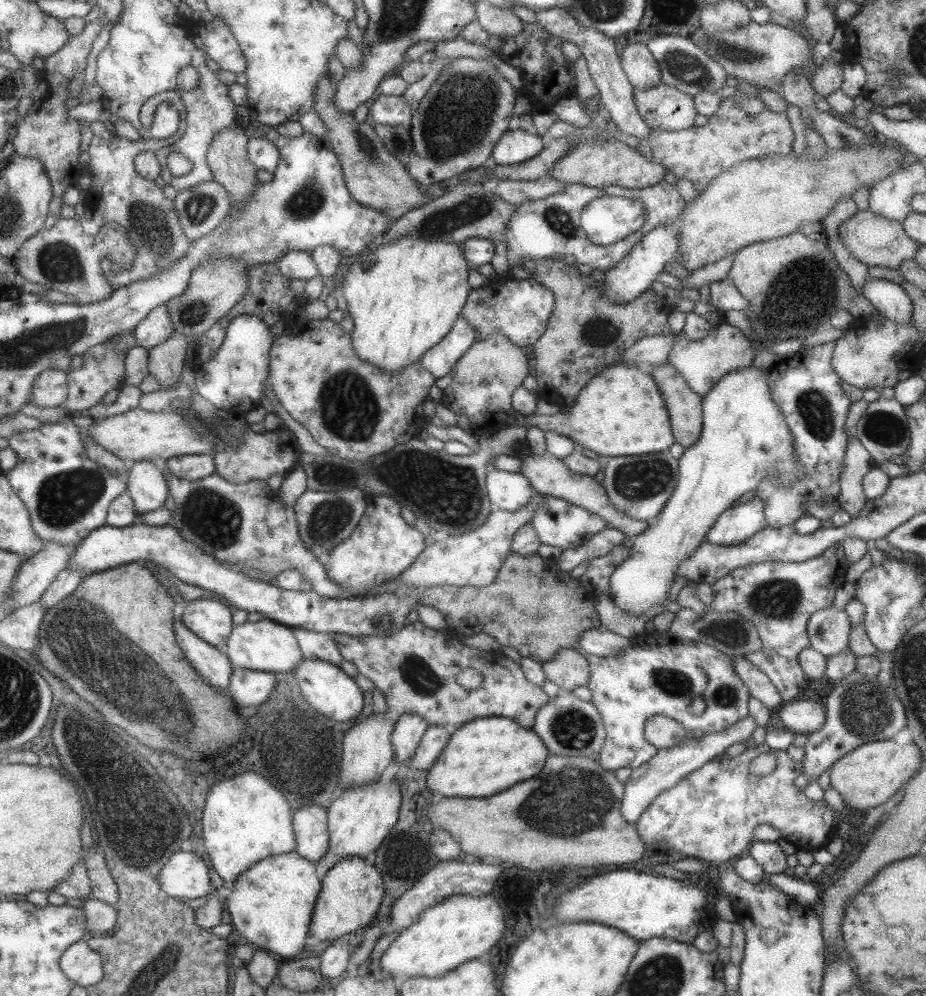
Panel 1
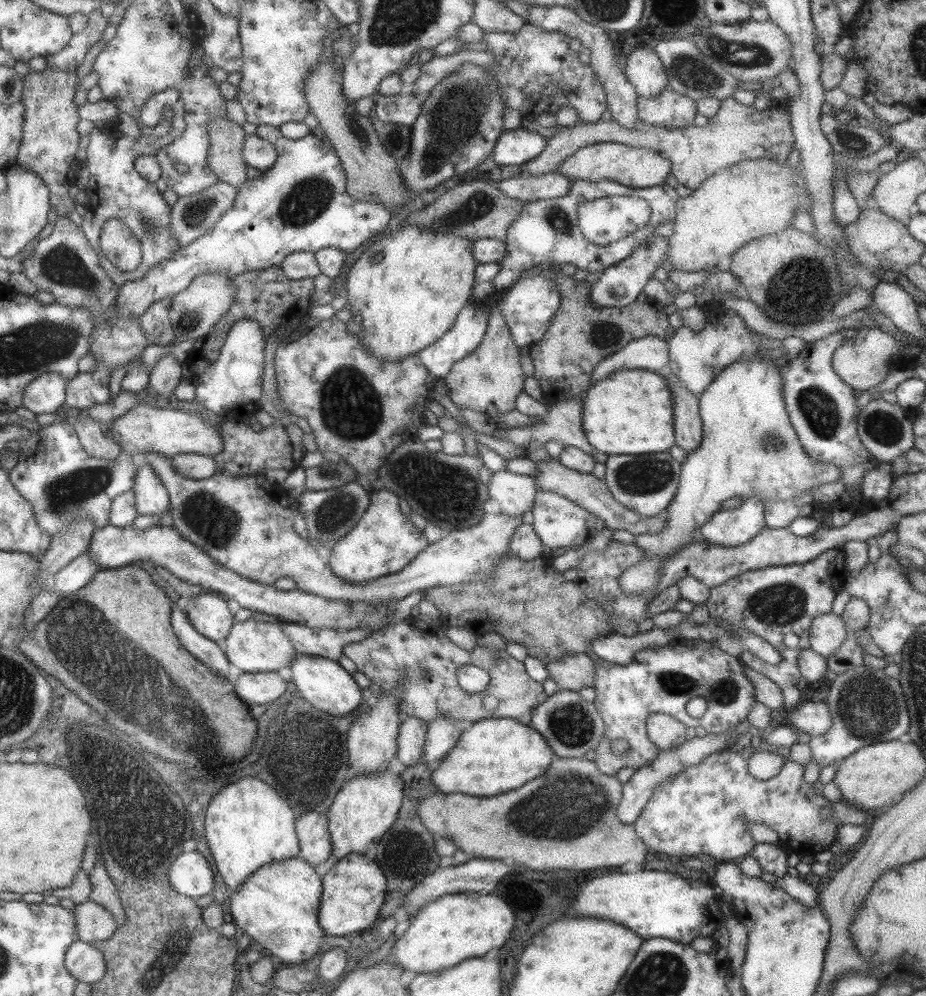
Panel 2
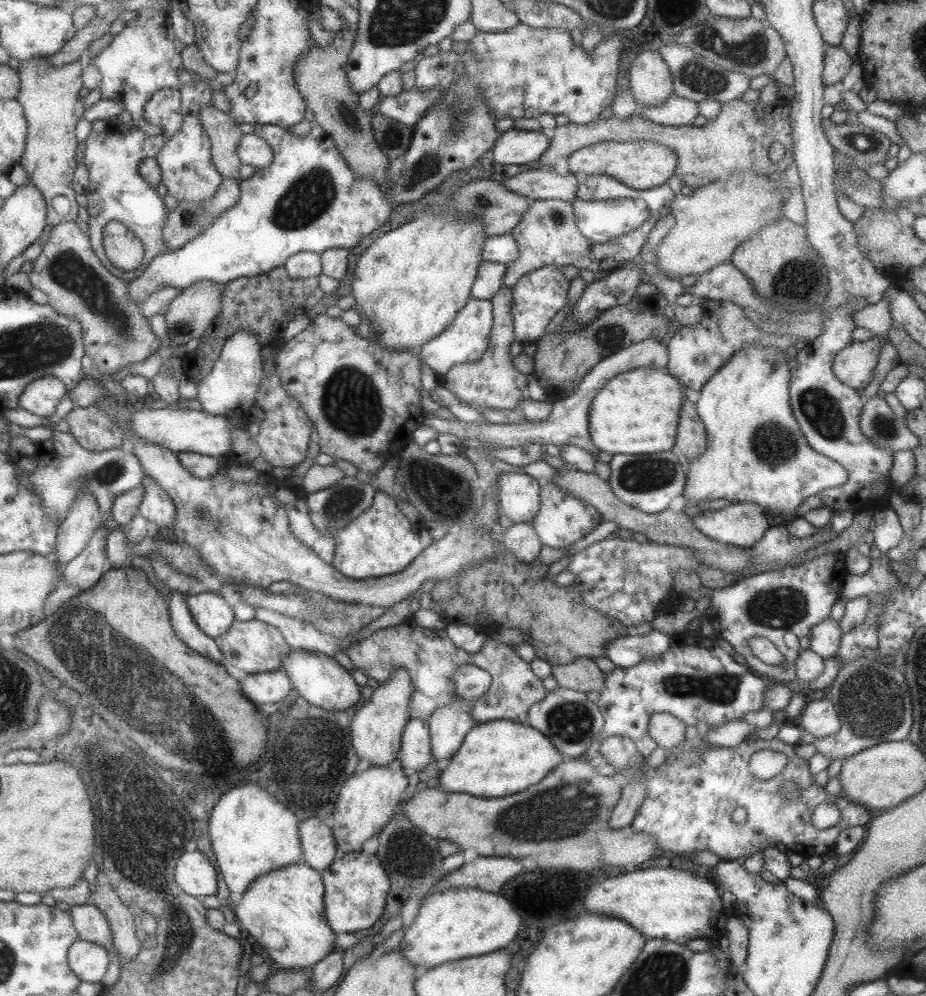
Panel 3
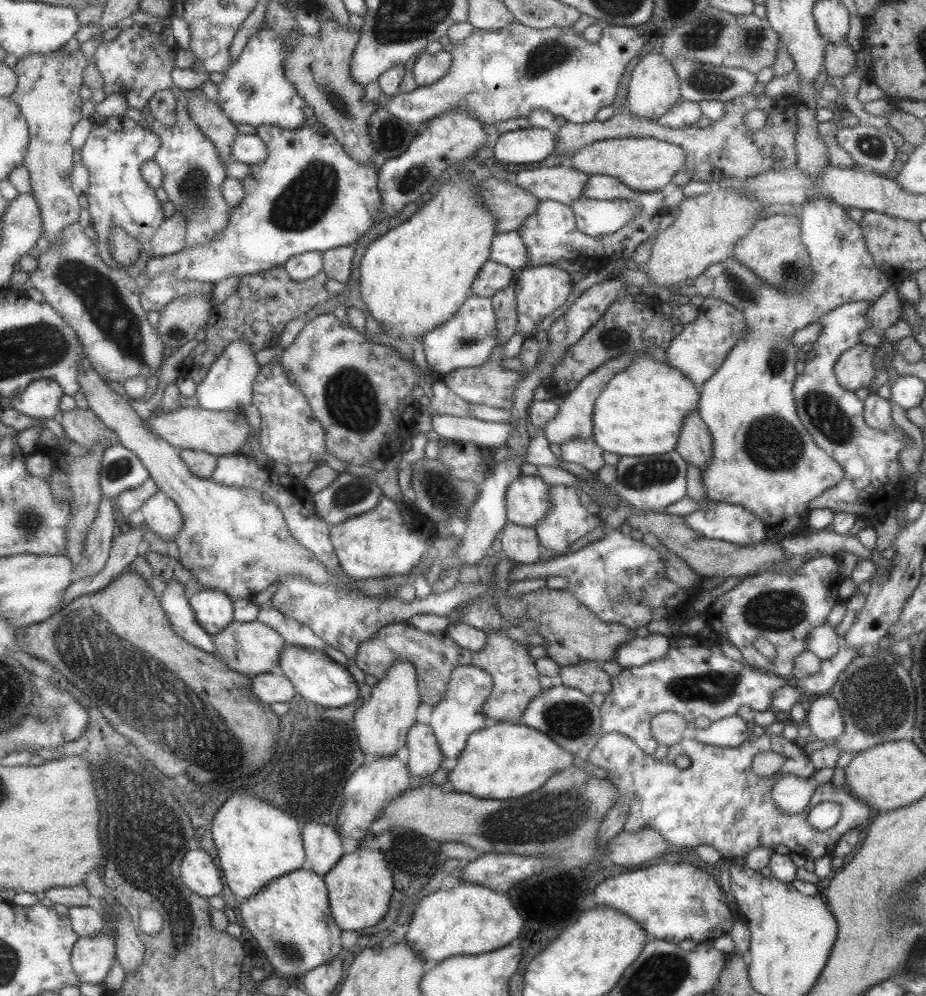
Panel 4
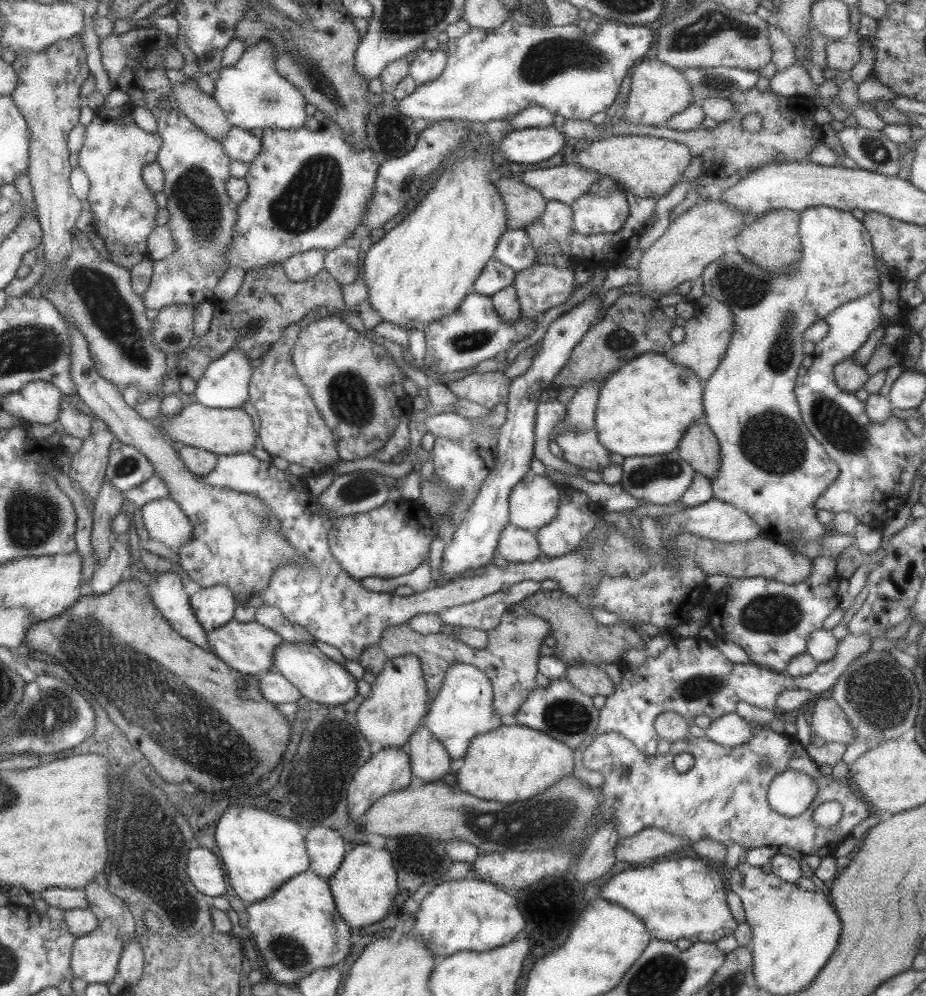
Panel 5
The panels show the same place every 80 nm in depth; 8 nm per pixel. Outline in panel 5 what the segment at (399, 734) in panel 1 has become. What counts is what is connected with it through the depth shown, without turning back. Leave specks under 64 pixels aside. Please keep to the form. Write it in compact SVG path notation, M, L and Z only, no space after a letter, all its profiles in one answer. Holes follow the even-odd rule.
M423 725L414 730L404 747L410 760L410 771L413 776L424 782L439 782L441 776L448 772L451 758L439 740Z

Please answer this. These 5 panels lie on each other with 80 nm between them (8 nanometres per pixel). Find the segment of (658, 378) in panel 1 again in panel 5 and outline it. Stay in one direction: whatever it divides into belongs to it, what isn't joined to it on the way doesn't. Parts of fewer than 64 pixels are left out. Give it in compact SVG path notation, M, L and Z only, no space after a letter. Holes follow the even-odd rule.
M703 420L695 421L685 429L676 451L695 473L711 480L717 472L720 463L718 442Z

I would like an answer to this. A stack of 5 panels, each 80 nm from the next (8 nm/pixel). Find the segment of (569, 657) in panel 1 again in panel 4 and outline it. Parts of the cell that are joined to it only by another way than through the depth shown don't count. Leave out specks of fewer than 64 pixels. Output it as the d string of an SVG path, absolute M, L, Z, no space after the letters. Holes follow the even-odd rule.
M590 660L559 667L556 682L569 688L576 688L587 696L593 692L605 694L611 688L611 683L609 676L600 667L600 663Z

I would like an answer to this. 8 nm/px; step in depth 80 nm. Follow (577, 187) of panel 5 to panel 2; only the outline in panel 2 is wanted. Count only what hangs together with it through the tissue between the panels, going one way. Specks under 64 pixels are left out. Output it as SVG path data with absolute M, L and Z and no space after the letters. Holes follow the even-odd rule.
M556 172L537 176L517 175L497 179L497 189L509 199L534 202L537 200L565 196L571 188L572 181Z

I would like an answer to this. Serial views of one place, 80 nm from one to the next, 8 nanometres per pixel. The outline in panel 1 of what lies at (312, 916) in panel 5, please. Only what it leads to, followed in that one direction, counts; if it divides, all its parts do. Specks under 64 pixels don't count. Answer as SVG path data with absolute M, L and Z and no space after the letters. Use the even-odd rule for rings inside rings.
M294 850L271 855L248 866L234 881L233 890L226 898L232 928L255 948L282 958L304 955L303 941L308 936L311 913L321 888L314 862L299 856Z

